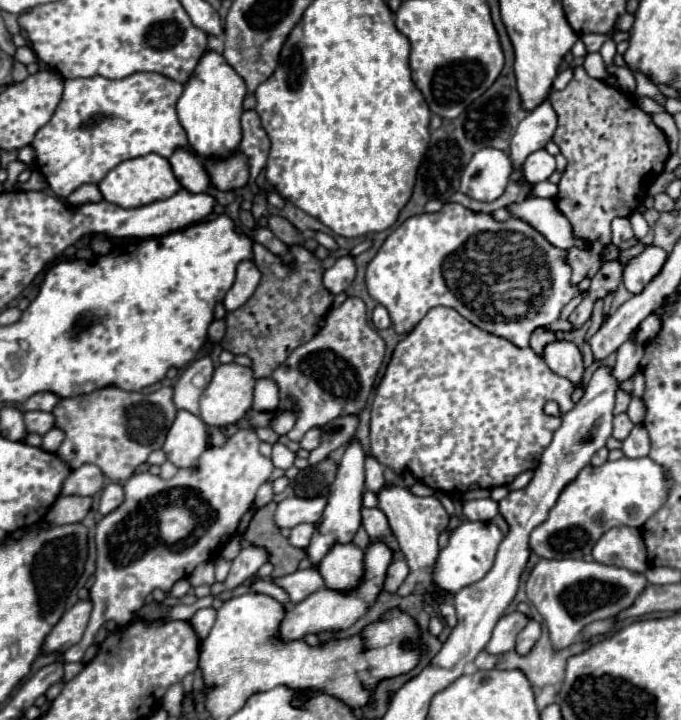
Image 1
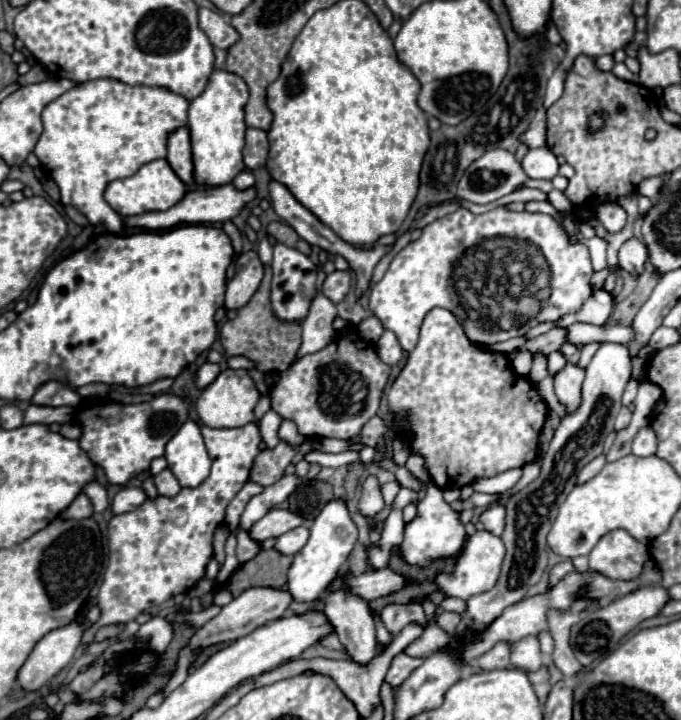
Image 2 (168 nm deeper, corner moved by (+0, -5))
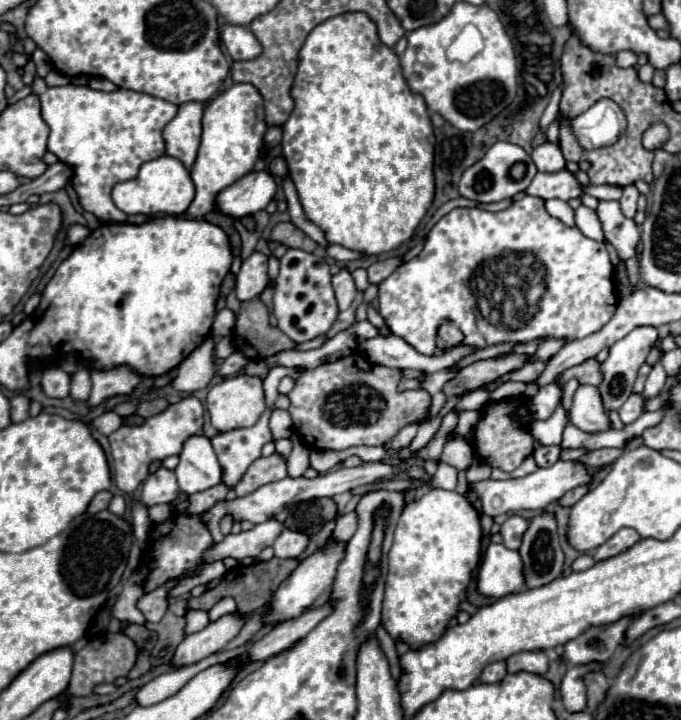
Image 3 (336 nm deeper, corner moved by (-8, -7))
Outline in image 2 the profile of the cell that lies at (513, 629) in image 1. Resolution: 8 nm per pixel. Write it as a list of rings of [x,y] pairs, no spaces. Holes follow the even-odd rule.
[[[506,641],[496,643],[490,651],[486,651],[484,655],[480,655],[480,657],[476,659],[476,663],[478,663],[484,671],[508,667],[508,665],[510,665],[510,643],[506,643]]]

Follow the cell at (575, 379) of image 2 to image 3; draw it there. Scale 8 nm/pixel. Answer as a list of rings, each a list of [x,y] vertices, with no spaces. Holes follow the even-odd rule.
[[[578,387],[570,409],[570,423],[586,433],[602,433],[610,429],[610,417],[602,403],[598,387]]]

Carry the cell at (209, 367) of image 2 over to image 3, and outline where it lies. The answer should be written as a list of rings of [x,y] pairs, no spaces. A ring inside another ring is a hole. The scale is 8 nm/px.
[[[236,351],[232,353],[228,359],[224,359],[220,365],[218,365],[218,373],[228,377],[228,375],[238,375],[244,367],[248,365],[248,357],[242,353],[242,351]]]

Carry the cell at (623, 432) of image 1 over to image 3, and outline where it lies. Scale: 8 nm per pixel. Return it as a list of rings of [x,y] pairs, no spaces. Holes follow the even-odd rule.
[[[632,393],[632,395],[626,399],[626,403],[618,409],[622,423],[628,425],[628,423],[636,421],[636,419],[642,415],[642,407],[644,407],[644,399],[642,399],[642,395]]]

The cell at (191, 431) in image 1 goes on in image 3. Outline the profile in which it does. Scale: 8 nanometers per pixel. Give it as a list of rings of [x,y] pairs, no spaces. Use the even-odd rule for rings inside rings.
[[[204,435],[188,439],[174,473],[178,477],[180,491],[186,495],[216,487],[222,481],[222,469],[210,445],[210,439]]]

